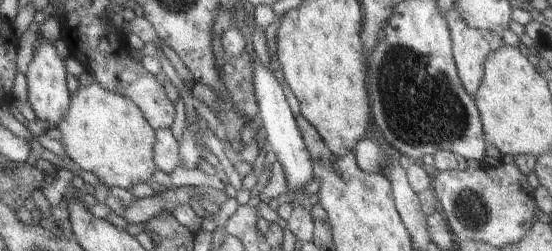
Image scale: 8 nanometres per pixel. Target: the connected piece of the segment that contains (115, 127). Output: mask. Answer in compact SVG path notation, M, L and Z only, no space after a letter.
M95 81L91 86L80 86L74 91L71 107L58 129L63 134L62 144L69 156L83 169L93 172L110 187L119 186L130 191L132 186L148 183L158 172L155 148L158 129L148 120L146 113L130 97L111 91Z

